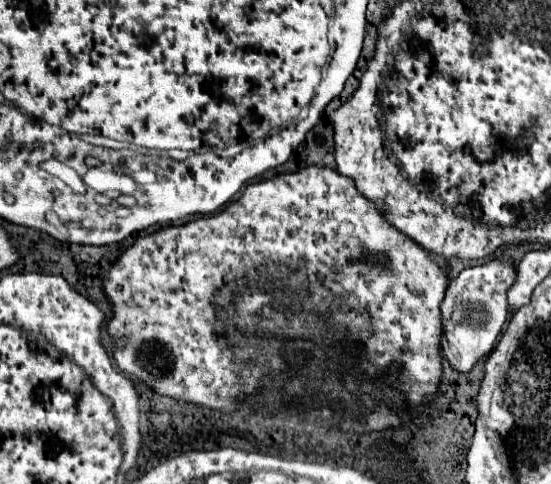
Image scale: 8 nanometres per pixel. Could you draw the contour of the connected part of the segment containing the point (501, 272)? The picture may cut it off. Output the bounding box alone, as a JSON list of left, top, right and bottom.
[440,256,516,372]

